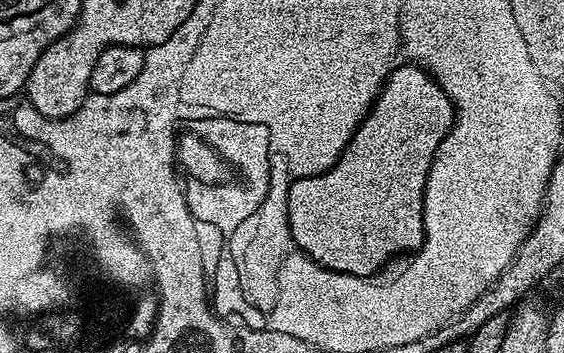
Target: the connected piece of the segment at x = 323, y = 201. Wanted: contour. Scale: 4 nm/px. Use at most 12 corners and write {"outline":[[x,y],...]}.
{"outline":[[396,64],[334,167],[287,192],[289,231],[351,279],[424,248],[455,109]]}

